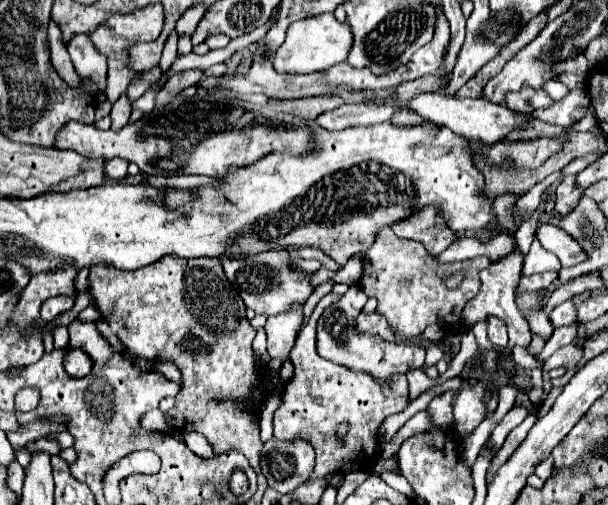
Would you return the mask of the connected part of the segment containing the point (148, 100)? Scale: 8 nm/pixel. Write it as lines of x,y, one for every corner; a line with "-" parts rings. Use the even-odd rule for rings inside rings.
153,84
143,96
132,103
132,106
135,106
136,109
141,109
144,114
152,112
155,108
155,97
159,90
159,84

